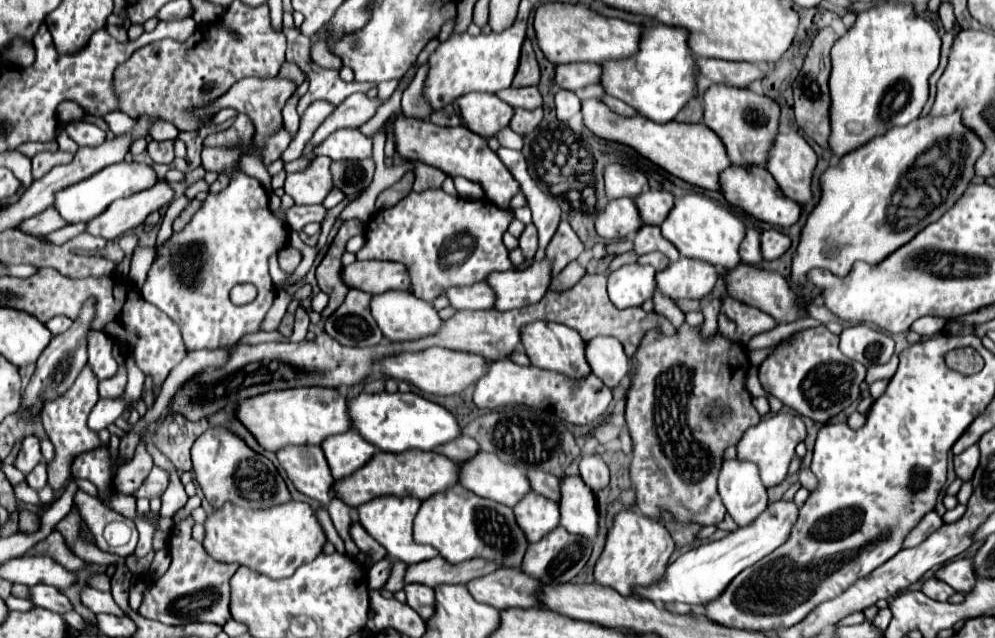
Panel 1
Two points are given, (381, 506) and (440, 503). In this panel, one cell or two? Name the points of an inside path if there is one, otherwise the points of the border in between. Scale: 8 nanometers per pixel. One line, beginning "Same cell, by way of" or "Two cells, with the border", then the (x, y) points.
Two cells, with the border (421, 502), (420, 510), (416, 513), (416, 518), (413, 522), (413, 538), (420, 545), (429, 545), (437, 549), (439, 556)

